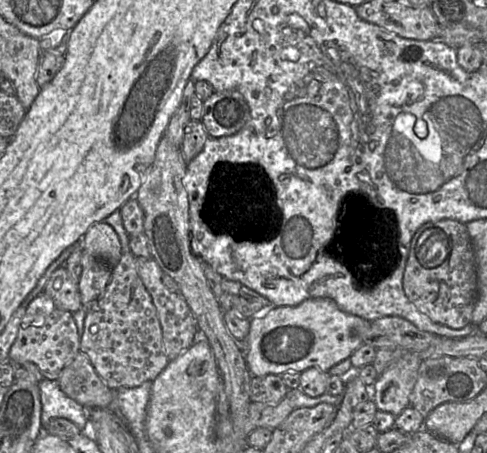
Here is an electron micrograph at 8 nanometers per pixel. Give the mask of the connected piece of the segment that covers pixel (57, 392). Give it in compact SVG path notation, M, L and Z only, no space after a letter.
M43 379L38 384L41 401L41 425L43 431L54 418L65 418L83 432L87 422L87 410L69 398L59 387L57 380Z

